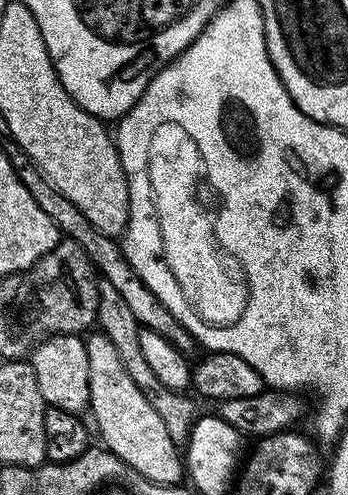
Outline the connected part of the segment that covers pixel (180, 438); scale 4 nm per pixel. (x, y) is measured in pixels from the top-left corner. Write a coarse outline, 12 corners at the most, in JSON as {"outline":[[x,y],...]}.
{"outline":[[110,281],[97,282],[95,326],[126,372],[187,444],[199,418],[189,394],[158,381],[142,357],[142,330]]}

